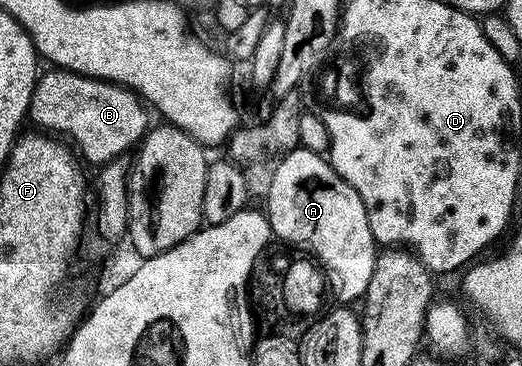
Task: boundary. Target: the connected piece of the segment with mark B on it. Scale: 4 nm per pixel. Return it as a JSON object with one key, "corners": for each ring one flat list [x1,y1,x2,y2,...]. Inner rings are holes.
{"corners":[[51,67,48,70,35,82,30,120,41,120,43,113,56,113,63,117,63,129,75,140,74,148,84,162,92,161,95,167,102,167,108,161,124,156,128,152,126,149,134,150,143,140,149,129,148,110,134,89,110,81,96,81,93,77,82,77,80,73,71,73,68,69]]}

